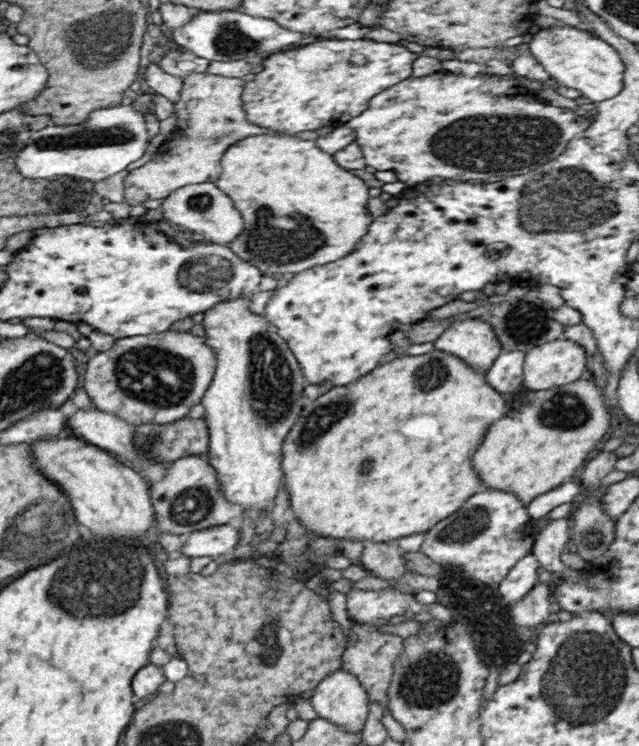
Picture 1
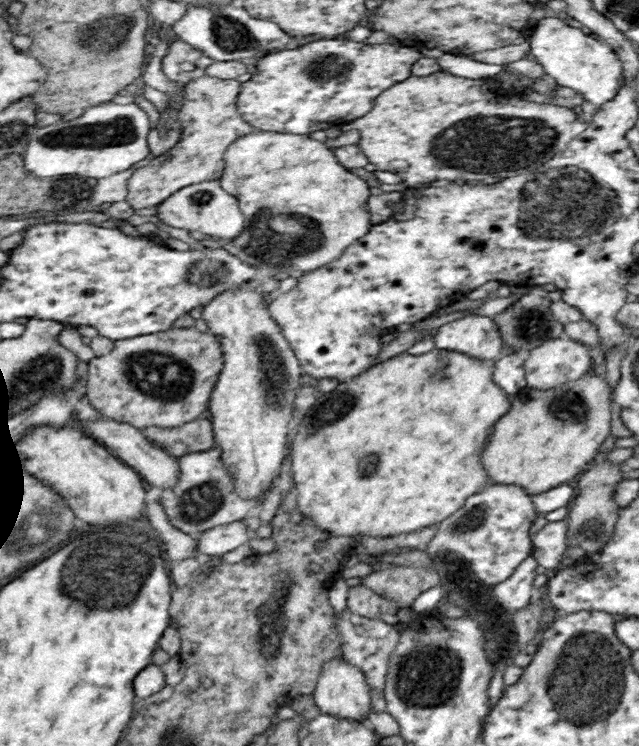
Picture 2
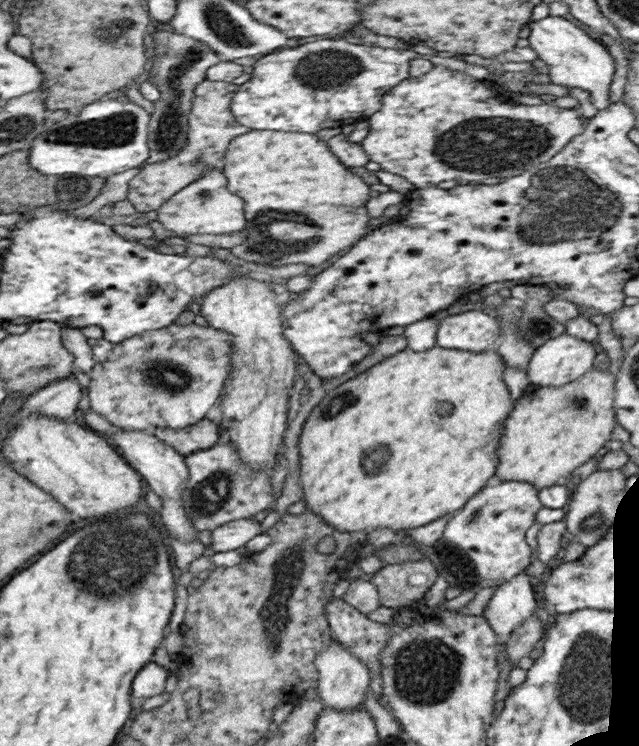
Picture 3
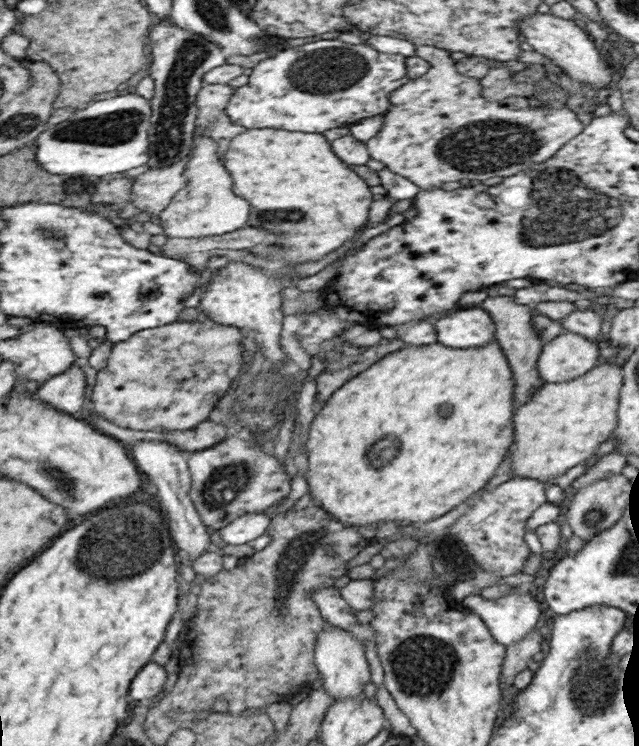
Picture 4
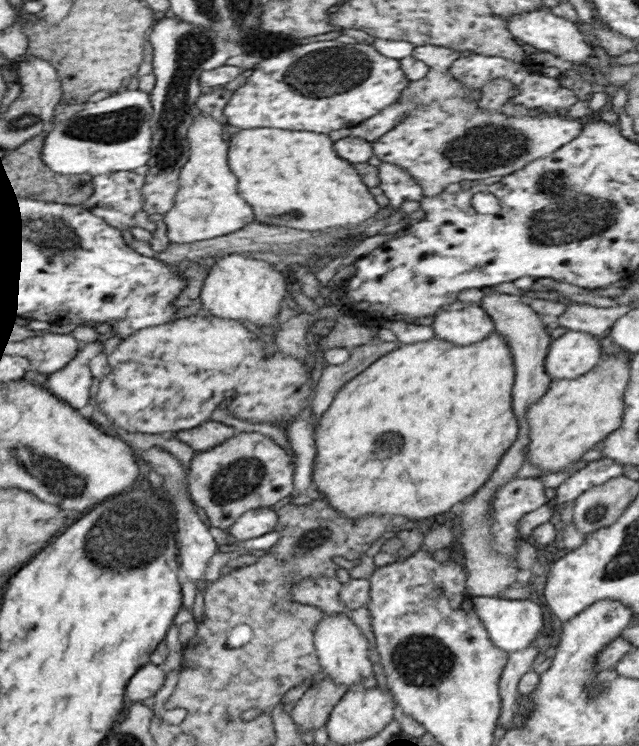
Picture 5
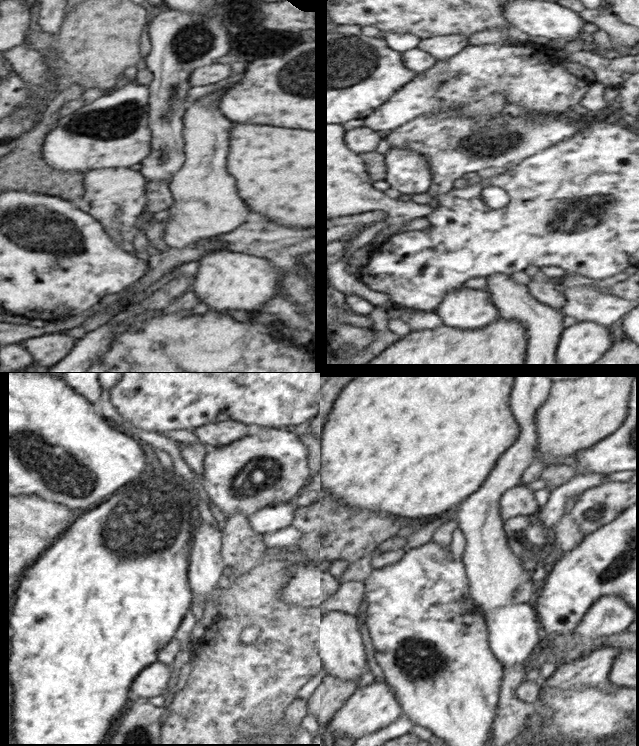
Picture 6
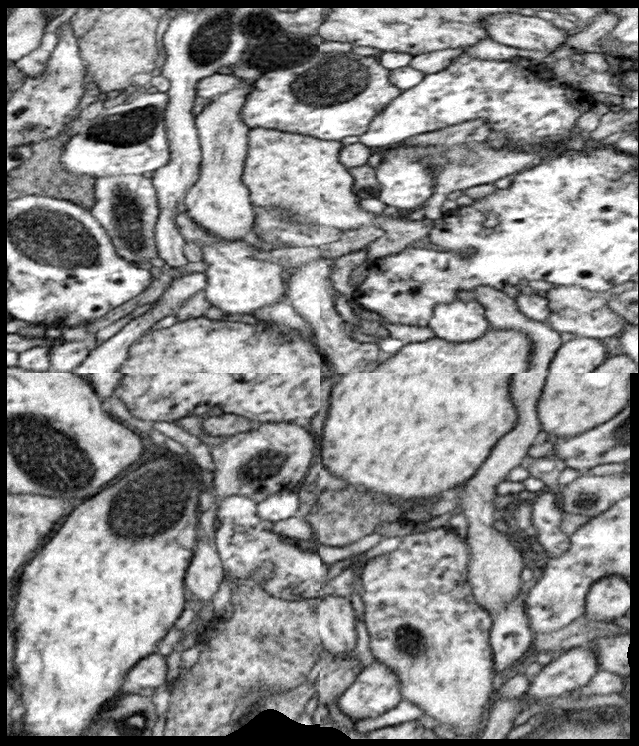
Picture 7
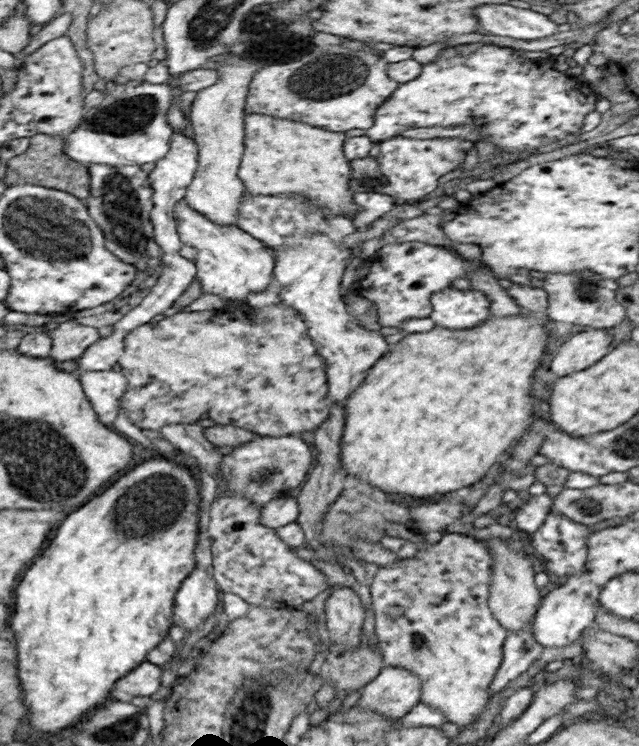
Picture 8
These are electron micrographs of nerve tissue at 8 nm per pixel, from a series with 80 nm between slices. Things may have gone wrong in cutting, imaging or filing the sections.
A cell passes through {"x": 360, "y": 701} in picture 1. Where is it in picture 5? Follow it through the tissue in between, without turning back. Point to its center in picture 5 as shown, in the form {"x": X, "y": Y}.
{"x": 343, "y": 653}

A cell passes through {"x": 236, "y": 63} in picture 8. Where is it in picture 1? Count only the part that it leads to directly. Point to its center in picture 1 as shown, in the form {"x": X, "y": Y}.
{"x": 203, "y": 208}

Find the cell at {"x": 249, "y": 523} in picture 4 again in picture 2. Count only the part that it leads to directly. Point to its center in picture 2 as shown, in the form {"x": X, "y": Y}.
{"x": 217, "y": 542}

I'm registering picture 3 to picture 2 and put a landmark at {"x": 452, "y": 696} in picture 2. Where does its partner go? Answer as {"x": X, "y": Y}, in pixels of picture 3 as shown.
{"x": 452, "y": 696}

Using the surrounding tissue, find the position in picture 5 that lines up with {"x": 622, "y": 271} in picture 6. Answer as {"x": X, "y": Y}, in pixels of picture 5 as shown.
{"x": 615, "y": 280}

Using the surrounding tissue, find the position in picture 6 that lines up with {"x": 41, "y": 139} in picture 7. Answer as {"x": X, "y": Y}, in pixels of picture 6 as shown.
{"x": 29, "y": 130}

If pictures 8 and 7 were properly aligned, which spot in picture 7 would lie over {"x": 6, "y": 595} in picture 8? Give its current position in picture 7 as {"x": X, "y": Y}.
{"x": 13, "y": 585}

